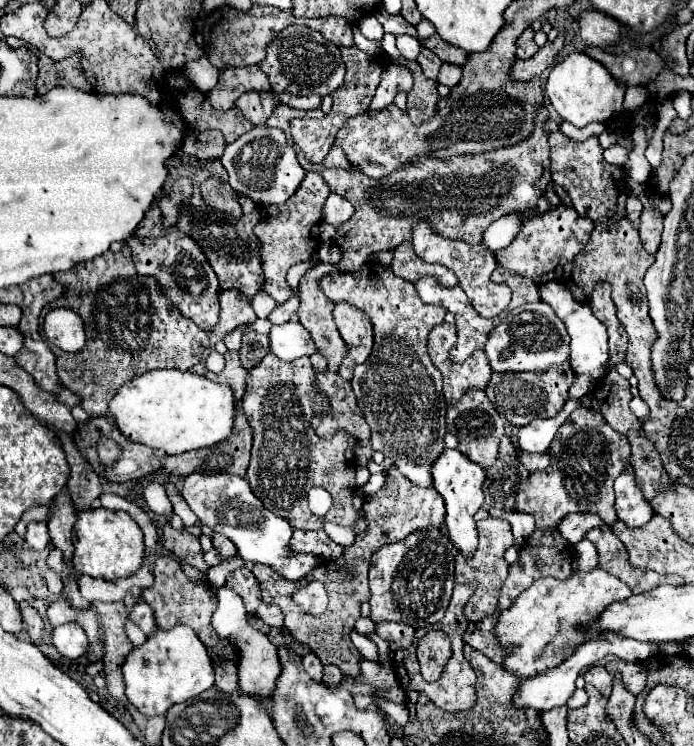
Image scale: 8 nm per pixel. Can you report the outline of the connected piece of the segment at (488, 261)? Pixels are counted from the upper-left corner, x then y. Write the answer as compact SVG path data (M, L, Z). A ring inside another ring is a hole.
M417 223L417 227L413 227L413 249L423 261L439 263L439 265L445 265L447 269L451 269L459 279L459 287L467 293L473 309L481 317L493 319L509 305L509 299L511 299L509 287L497 285L491 281L491 273L497 267L497 261L487 249L483 249L483 245L469 245L469 243L457 241L457 239L441 239L441 237L433 235L433 231L429 231L429 227L425 227L425 223Z

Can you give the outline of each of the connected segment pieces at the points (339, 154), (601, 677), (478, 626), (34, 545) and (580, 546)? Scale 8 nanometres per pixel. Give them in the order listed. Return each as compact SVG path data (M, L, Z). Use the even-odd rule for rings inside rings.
M331 149L329 155L325 157L325 163L323 163L323 169L325 167L349 167L349 161L345 159L345 153L341 149Z
M595 665L595 667L587 669L583 673L583 679L585 679L585 683L591 683L603 697L611 695L611 681L613 681L613 677L607 673L607 669L603 665Z
M487 617L483 621L469 623L463 639L467 645L485 653L491 661L501 665L501 647L497 647L497 643L493 643L493 623L495 623L495 617Z
M33 521L33 523L29 523L27 525L25 541L27 541L27 545L31 549L43 551L51 543L51 537L49 537L49 531L47 531L47 523L45 521Z
M583 539L573 549L575 549L575 563L583 573L589 573L597 567L597 549L593 549L593 543Z

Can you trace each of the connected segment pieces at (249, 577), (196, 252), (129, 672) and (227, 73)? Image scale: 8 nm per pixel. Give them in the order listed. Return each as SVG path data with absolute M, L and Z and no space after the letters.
M231 573L227 587L237 591L251 615L257 613L257 607L261 605L261 591L259 583L253 573Z
M179 177L175 179L175 185L171 193L159 199L157 207L163 213L163 235L159 237L131 237L127 243L133 251L133 261L135 267L141 275L153 275L159 279L165 297L183 313L183 317L191 319L199 329L209 331L217 323L217 291L219 291L219 281L215 271L211 269L203 249L197 245L197 241L177 229L177 221L181 215L181 207L189 203L193 195L193 181L189 177Z
M177 625L173 629L157 629L147 641L135 647L123 663L125 695L145 717L165 715L175 703L183 703L191 697L213 687L213 661L201 645L199 637L189 625Z
M257 65L221 71L217 87L209 93L209 101L215 109L225 111L235 107L235 101L247 91L271 91L267 75Z

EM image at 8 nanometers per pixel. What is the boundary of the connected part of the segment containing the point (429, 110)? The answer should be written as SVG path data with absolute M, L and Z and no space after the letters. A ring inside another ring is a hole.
M395 59L391 63L401 63L401 65L409 65L411 71L413 71L413 77L415 77L415 85L413 89L409 91L409 105L407 105L407 113L411 117L411 121L415 125L421 125L423 121L429 121L435 111L437 111L437 103L441 101L441 95L437 91L437 85L439 81L433 81L433 79L427 79L419 67L417 61L407 61L407 59Z

